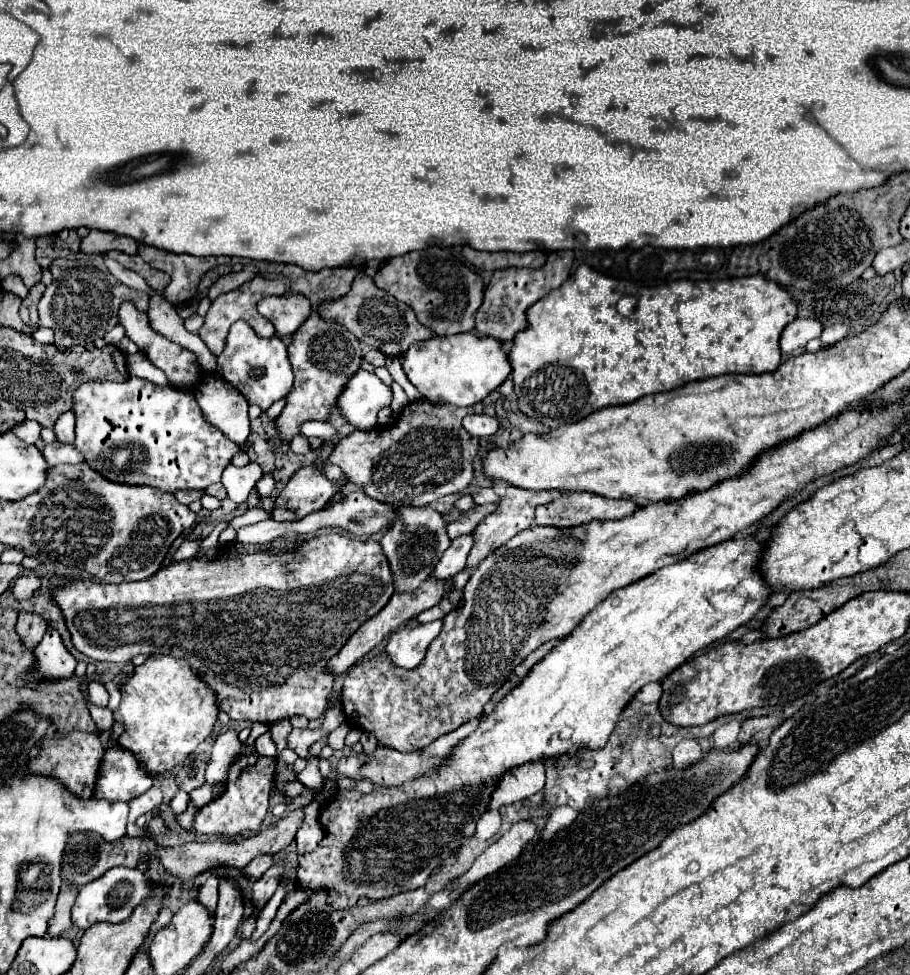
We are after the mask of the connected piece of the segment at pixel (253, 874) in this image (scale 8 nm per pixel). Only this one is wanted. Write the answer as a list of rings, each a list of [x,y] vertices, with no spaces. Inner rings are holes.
[[[265,854],[265,856],[257,856],[257,858],[253,858],[247,866],[245,866],[245,874],[249,876],[249,878],[253,878],[253,880],[257,880],[257,878],[261,878],[261,874],[265,872],[265,870],[269,869],[275,862],[275,858],[271,856],[271,854]]]

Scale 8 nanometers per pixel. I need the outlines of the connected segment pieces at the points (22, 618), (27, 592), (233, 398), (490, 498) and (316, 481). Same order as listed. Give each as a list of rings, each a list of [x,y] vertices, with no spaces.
[[[19,612],[17,634],[21,636],[21,640],[27,642],[29,648],[35,648],[41,642],[45,630],[47,630],[45,618],[41,618],[39,614],[31,614],[31,612]]]
[[[35,574],[19,576],[15,580],[15,584],[13,584],[13,596],[15,596],[15,600],[31,598],[31,594],[35,592],[35,588],[39,588],[39,578]]]
[[[217,374],[205,376],[201,388],[197,388],[195,400],[209,424],[219,428],[235,444],[245,444],[251,432],[249,402],[237,388],[217,378]]]
[[[481,488],[481,490],[477,490],[477,492],[473,494],[473,500],[475,500],[477,504],[487,504],[487,502],[497,502],[499,496],[493,492],[493,488]]]
[[[311,466],[299,468],[285,490],[275,498],[275,520],[301,520],[313,512],[319,512],[337,492],[337,484],[327,480],[321,472],[313,472]]]

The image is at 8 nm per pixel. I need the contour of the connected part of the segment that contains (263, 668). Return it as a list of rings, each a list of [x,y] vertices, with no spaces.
[[[325,534],[307,540],[303,546],[295,548],[293,552],[285,554],[239,554],[237,560],[185,560],[185,562],[173,562],[153,576],[141,580],[141,582],[129,582],[129,584],[101,584],[101,582],[91,582],[91,580],[77,580],[69,586],[55,588],[53,596],[57,604],[61,606],[67,628],[73,636],[73,644],[79,652],[83,652],[87,658],[93,660],[107,660],[107,662],[127,662],[137,654],[171,654],[175,658],[185,658],[193,672],[215,692],[219,710],[227,712],[231,720],[249,720],[249,722],[265,722],[273,724],[279,718],[291,718],[295,714],[301,714],[309,720],[317,720],[325,714],[327,704],[329,704],[329,694],[333,688],[333,676],[325,674],[323,668],[329,662],[331,656],[335,656],[341,646],[349,640],[349,636],[371,616],[375,616],[391,598],[393,586],[391,586],[391,570],[389,564],[383,556],[381,544],[375,540],[353,540],[349,536],[339,536],[339,534]]]

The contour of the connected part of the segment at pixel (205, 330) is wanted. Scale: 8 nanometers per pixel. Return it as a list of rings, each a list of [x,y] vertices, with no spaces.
[[[255,276],[251,282],[245,282],[243,286],[235,288],[235,290],[231,290],[231,292],[227,292],[227,294],[223,294],[223,296],[219,296],[217,300],[213,300],[213,304],[211,304],[207,316],[205,316],[205,324],[203,324],[201,332],[199,332],[201,340],[207,344],[207,348],[209,348],[213,354],[221,354],[223,348],[225,348],[225,338],[227,338],[229,326],[231,326],[233,322],[237,322],[237,320],[245,320],[259,336],[271,338],[271,336],[275,334],[275,326],[273,326],[267,318],[263,318],[263,316],[257,312],[255,306],[257,306],[257,302],[259,302],[261,298],[265,298],[265,296],[281,296],[281,294],[285,294],[285,292],[287,292],[287,288],[285,288],[285,284],[283,284],[281,280],[263,280],[261,276]]]

